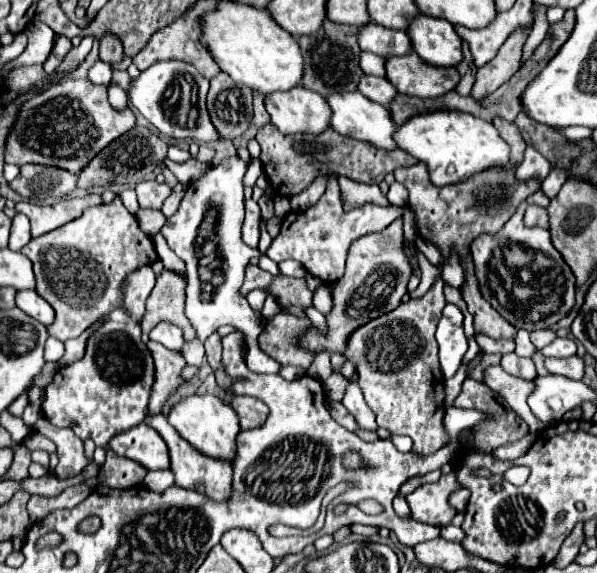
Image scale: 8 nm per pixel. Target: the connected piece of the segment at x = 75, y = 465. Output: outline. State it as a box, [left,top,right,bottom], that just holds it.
[34,419,88,479]

